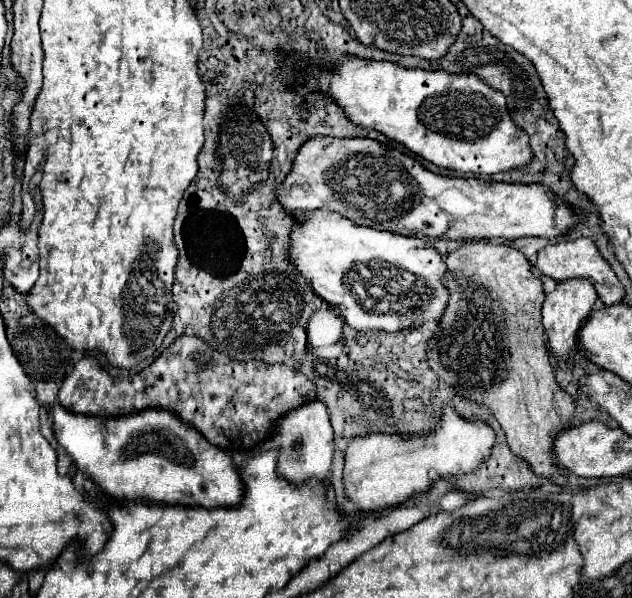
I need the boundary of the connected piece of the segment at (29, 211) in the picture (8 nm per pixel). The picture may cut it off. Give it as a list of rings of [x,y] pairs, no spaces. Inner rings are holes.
[[[21,192],[21,196],[23,196],[23,218],[21,218],[21,224],[27,228],[33,222],[37,206],[35,206],[35,202],[33,202],[29,192]]]

